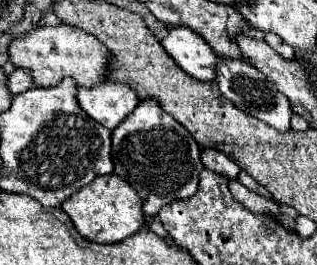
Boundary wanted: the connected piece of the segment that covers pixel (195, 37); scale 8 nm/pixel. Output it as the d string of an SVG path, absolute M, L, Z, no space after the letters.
M187 26L169 28L169 34L161 40L161 46L169 56L195 80L211 82L217 72L217 54L207 46L207 42Z

